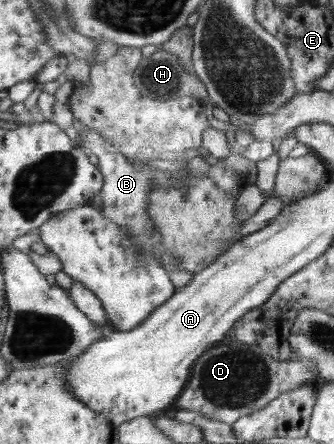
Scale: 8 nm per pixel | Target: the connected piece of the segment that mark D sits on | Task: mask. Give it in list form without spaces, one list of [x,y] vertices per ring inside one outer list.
[[[230,341],[228,345],[208,348],[199,357],[190,381],[176,401],[176,408],[234,425],[241,417],[265,409],[280,394],[296,389],[298,385],[317,382],[318,369],[310,361],[292,358],[280,363],[259,345]]]

